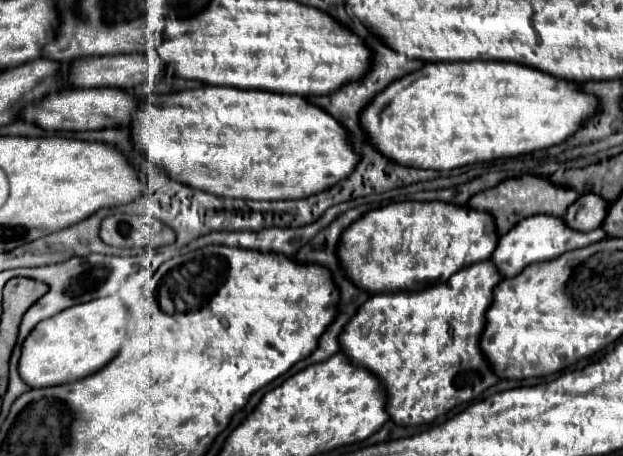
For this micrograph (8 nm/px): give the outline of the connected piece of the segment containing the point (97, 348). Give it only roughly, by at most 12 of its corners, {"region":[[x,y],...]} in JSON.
{"region":[[105,296],[35,326],[19,376],[31,388],[101,370],[127,312]]}

